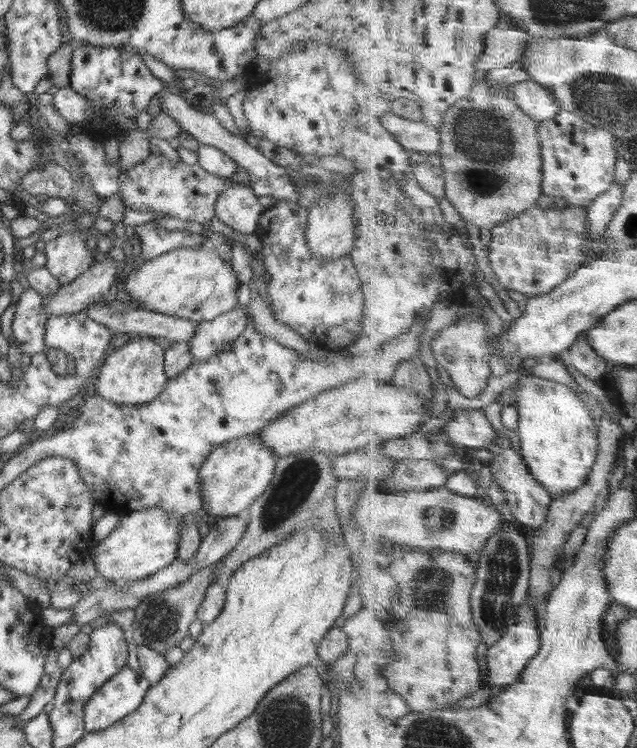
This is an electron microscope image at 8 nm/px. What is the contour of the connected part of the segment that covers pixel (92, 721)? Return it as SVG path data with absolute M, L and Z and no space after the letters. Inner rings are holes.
M128 664L121 668L83 707L86 732L106 731L135 712L149 686L148 680L139 676Z

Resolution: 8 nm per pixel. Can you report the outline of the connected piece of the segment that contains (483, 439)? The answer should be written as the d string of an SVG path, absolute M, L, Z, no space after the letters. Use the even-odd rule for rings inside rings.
M457 409L442 432L455 443L479 449L496 446L500 438L496 426L481 409Z

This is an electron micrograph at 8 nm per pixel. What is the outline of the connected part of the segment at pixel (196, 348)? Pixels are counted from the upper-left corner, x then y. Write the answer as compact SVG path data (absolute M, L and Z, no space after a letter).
M239 305L236 309L226 312L218 316L215 320L199 322L196 325L196 332L188 343L190 343L190 351L194 355L194 361L211 359L212 356L223 354L224 344L233 344L235 340L246 330L248 321L251 320L251 311L247 305Z

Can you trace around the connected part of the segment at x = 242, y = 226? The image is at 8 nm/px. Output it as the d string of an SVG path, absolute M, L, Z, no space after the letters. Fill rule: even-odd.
M239 183L226 188L215 203L215 216L218 220L242 235L255 234L260 216L265 210L250 187Z

